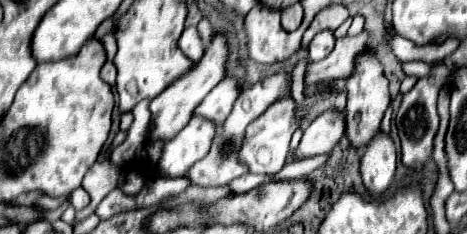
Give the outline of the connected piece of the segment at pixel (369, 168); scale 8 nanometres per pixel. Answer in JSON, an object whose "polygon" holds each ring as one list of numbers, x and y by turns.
{"polygon":[[378,133,374,141,370,141,370,145,366,147,360,163,360,173,366,189,374,197,384,195,396,175,396,149,392,139,384,133]]}

